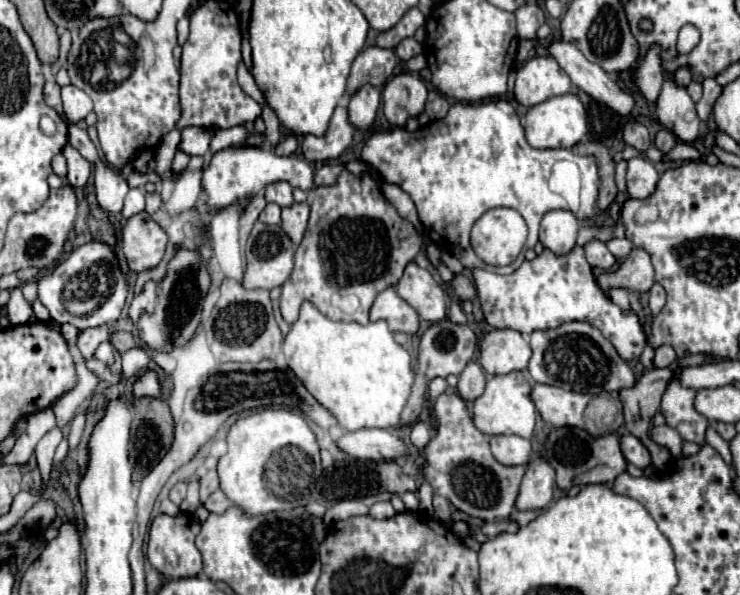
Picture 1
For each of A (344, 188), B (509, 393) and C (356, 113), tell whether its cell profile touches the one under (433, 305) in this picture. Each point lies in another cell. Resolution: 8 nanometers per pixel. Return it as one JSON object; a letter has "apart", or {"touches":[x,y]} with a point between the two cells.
{"A":{"touches":[402,273]},"B":"apart","C":"apart"}

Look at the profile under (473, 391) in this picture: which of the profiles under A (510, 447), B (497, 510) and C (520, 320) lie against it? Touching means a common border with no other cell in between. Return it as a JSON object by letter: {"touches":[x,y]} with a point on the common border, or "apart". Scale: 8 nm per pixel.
{"A":"apart","B":{"touches":[461,397]},"C":"apart"}

